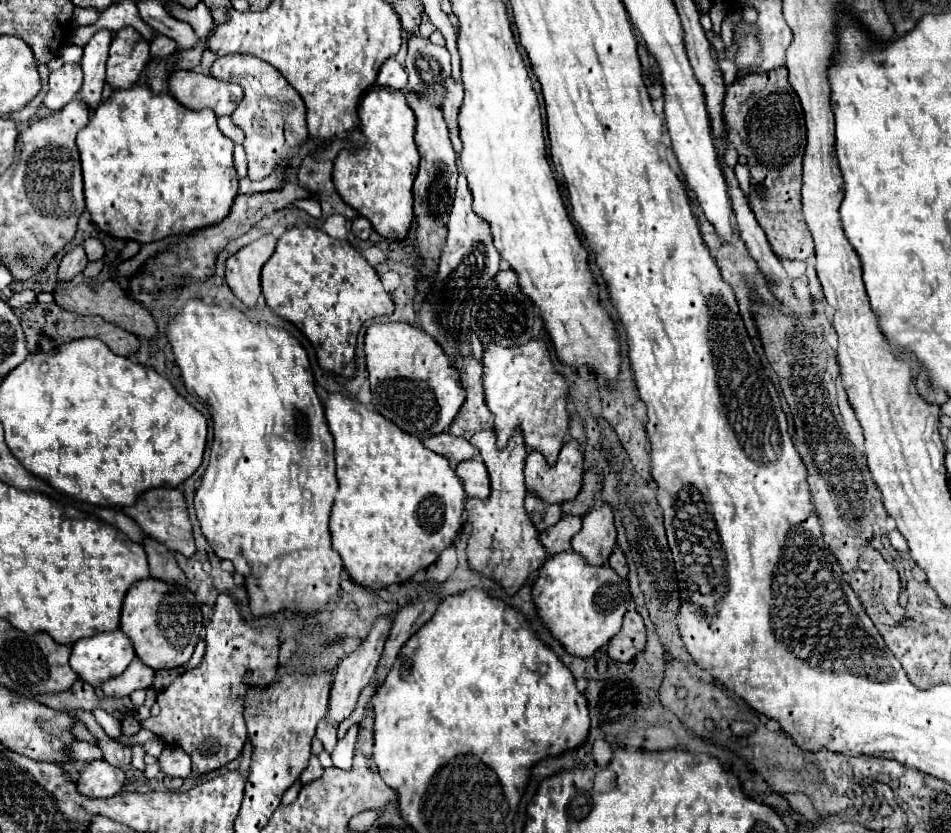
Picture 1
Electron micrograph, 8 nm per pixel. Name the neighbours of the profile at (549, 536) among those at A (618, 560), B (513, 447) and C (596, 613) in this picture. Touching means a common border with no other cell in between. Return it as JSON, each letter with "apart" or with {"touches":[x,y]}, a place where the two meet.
{"A":"apart","B":{"touches":[542,543]},"C":{"touches":[562,551]}}

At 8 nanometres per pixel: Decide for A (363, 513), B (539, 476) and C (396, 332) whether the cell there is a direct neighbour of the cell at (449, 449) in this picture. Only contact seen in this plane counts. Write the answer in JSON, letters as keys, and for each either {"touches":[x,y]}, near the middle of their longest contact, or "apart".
{"A":{"touches":[436,452]},"B":"apart","C":{"touches":[435,435]}}

